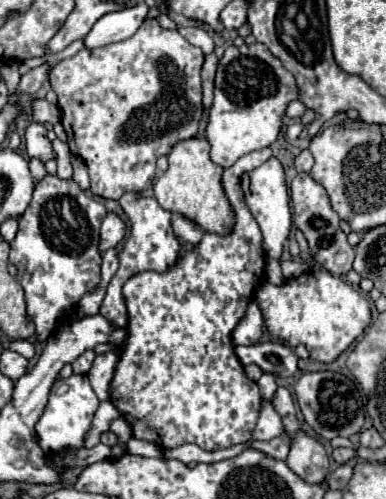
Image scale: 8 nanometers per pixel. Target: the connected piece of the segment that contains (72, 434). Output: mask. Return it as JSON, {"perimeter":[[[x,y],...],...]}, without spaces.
{"perimeter":[[[70,376],[66,380],[58,378],[50,392],[44,414],[40,416],[40,420],[34,426],[40,448],[46,454],[54,454],[56,450],[64,450],[66,446],[72,446],[72,448],[82,446],[84,434],[92,422],[94,412],[98,410],[98,404],[100,404],[100,400],[94,394],[94,390],[88,382],[88,376]]]}

